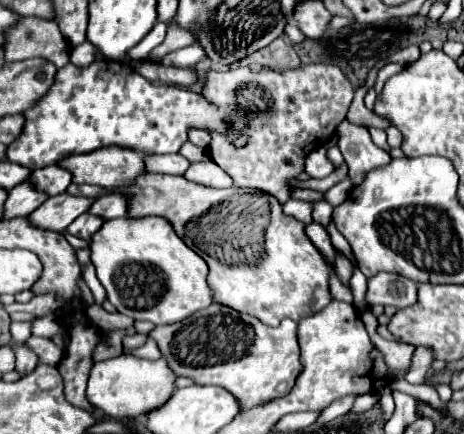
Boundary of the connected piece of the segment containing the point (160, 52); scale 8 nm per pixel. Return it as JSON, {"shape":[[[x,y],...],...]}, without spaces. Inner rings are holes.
{"shape":[[[172,26],[172,28],[168,30],[168,34],[166,34],[166,40],[164,40],[160,46],[156,46],[156,50],[152,50],[152,54],[148,54],[148,60],[158,62],[158,60],[160,60],[162,56],[166,56],[168,52],[178,50],[178,48],[184,48],[184,46],[190,46],[192,40],[194,40],[194,38],[192,38],[190,32],[180,30],[178,26]]]}

